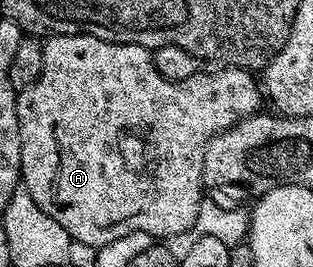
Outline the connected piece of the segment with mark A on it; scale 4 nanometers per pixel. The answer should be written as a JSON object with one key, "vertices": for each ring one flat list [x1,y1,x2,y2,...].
{"vertices":[[53,34,44,42,44,63,42,72,34,84,30,84,25,90,19,91,16,96,18,104,18,128,22,140,22,160,20,161,20,177,23,189,29,196,62,228,68,233,69,239,82,244,90,244,94,247,110,244,128,233,142,232,156,240,167,240,174,234,186,232,194,224,202,195,205,193,204,184,204,147,208,142,217,137,221,132,236,126,244,118,257,113,261,109,262,86,257,75,251,70,240,70,237,66,220,68,217,74,189,73,180,81,166,80,158,72,153,51,145,46,135,44,118,44,98,40,89,34]]}

